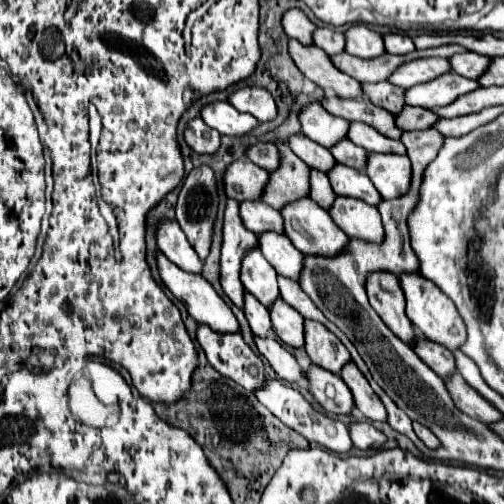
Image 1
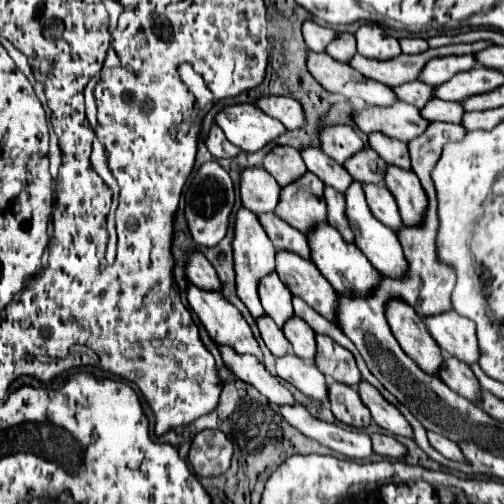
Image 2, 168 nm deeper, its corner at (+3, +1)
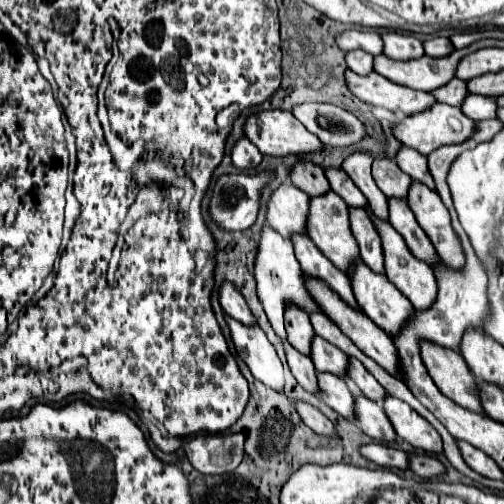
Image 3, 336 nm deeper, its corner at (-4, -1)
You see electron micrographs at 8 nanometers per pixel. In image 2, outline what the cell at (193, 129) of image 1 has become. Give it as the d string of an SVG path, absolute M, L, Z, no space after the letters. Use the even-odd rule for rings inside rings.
M218 125L212 127L212 131L206 139L206 145L216 159L232 159L232 157L238 157L242 153L234 143L228 143L228 139L224 137L224 133Z

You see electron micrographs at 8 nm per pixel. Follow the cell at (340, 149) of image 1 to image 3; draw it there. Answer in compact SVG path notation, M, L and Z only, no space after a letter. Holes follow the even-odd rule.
M377 157L373 161L373 179L377 187L387 195L387 197L407 197L407 189L411 185L411 177L399 169L399 165L387 157Z

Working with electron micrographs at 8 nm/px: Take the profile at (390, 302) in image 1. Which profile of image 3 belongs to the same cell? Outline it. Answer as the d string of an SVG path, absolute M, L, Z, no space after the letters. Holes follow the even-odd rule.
M421 341L419 351L431 379L435 381L443 395L447 395L465 409L483 413L475 379L469 373L465 359L457 351L435 345L431 341Z

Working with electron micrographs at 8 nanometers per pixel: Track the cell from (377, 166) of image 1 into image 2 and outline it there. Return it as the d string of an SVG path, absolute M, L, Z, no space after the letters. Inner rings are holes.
M390 165L386 171L386 187L394 195L404 223L408 223L410 227L416 227L416 223L424 223L424 211L428 211L428 197L414 171Z

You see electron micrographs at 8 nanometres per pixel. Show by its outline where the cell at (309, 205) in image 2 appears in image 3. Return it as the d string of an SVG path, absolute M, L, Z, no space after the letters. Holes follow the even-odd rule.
M327 191L321 197L311 197L309 213L307 213L307 235L325 253L325 257L341 271L347 271L351 261L359 259L359 247L349 229L347 205L343 205L343 199L333 191Z

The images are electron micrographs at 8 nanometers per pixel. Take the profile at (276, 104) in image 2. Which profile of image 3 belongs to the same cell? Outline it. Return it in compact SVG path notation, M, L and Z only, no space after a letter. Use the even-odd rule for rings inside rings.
M303 103L303 105L295 105L291 113L299 117L299 121L303 121L307 131L317 135L321 143L329 147L353 145L359 143L361 137L365 135L363 123L355 115L335 105Z

